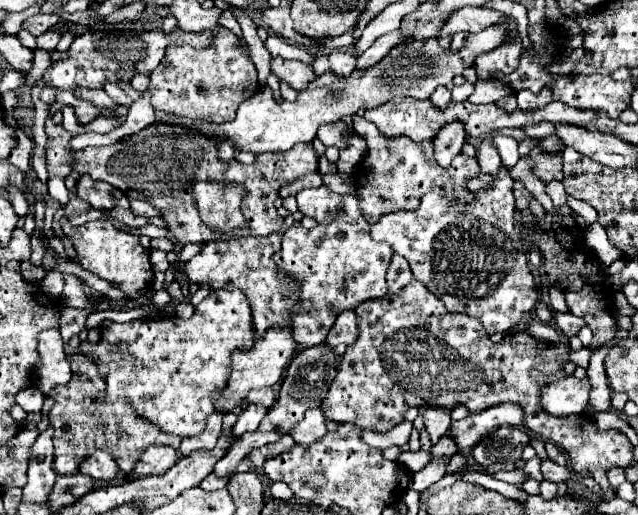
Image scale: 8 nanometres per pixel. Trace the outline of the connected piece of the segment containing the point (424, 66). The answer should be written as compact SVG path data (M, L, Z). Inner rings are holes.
M489 26L483 32L470 33L465 46L458 52L443 50L437 38L425 38L415 42L397 44L381 62L365 70L353 70L349 76L339 78L331 72L317 76L307 90L299 94L295 102L275 104L273 94L269 88L259 90L257 96L251 96L237 108L237 116L231 122L213 122L207 118L199 120L195 126L197 132L215 140L215 142L229 142L237 152L285 152L291 150L299 142L311 142L317 130L325 124L335 124L337 120L351 118L359 108L369 110L389 102L395 96L411 96L417 100L427 100L437 86L447 86L453 76L461 74L465 68L474 66L477 52L489 52L489 48L497 48L505 40L505 32L497 26ZM213 128L221 130L223 136L215 134Z

